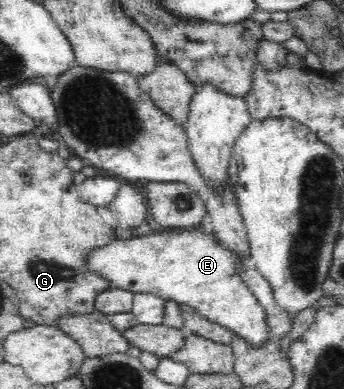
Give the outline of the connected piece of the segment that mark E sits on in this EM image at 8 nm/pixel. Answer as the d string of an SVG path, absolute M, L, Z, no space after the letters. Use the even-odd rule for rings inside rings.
M192 227L193 230L181 230L180 233L174 233L172 231L163 231L160 233L159 231L154 231L144 236L134 236L131 239L114 239L112 243L101 245L100 247L94 247L88 252L85 253L85 265L88 267L88 271L91 271L93 275L97 275L97 277L104 278L104 281L108 281L109 287L118 288L121 290L126 290L132 292L133 294L154 294L158 297L164 298L168 301L178 302L180 305L186 304L190 307L196 309L196 311L205 318L208 318L210 322L216 323L216 325L224 326L224 329L230 331L233 335L237 335L240 337L242 341L244 341L245 345L248 345L249 349L262 349L262 347L266 347L266 343L268 339L270 339L270 328L267 326L267 312L265 309L259 304L257 297L252 294L250 288L246 286L246 282L242 280L242 276L238 274L238 270L236 267L240 265L240 262L237 257L233 257L232 252L218 240L218 238L213 237L213 232L208 233L204 229L196 229Z

